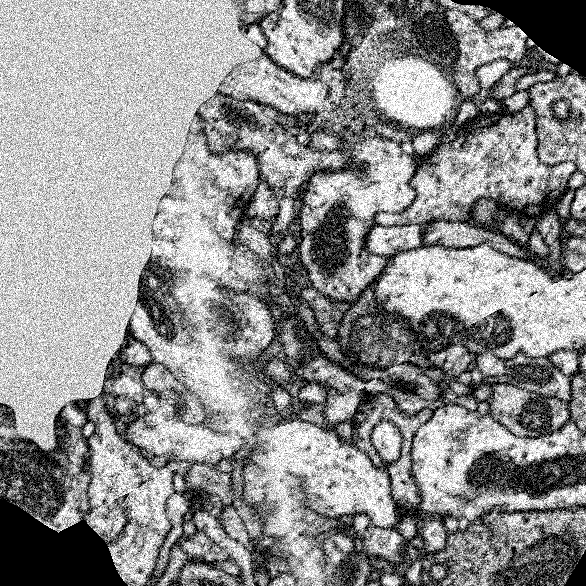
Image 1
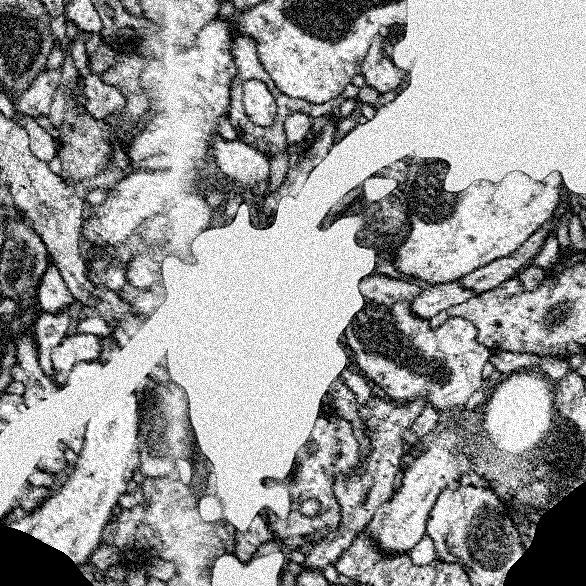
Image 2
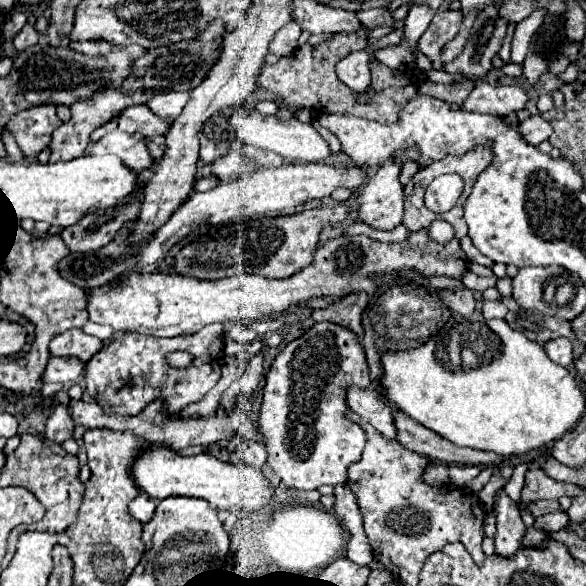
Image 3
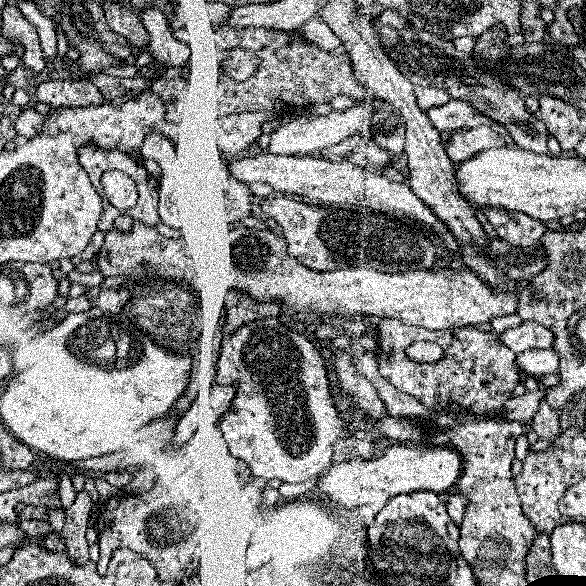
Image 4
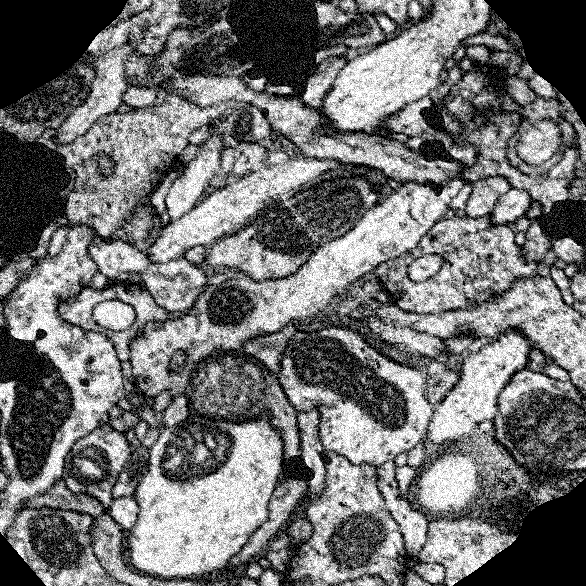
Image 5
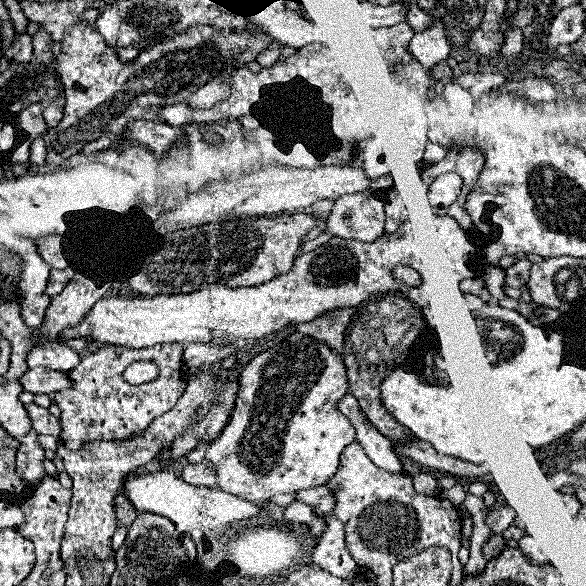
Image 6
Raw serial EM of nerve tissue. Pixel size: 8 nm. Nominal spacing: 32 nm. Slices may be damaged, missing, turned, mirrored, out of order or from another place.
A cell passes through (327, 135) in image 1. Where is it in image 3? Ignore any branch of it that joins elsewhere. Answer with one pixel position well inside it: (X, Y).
(249, 453)

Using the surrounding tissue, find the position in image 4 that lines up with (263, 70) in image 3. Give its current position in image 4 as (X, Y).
(343, 63)

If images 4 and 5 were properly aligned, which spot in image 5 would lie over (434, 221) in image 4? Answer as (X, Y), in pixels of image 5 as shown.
(343, 164)

